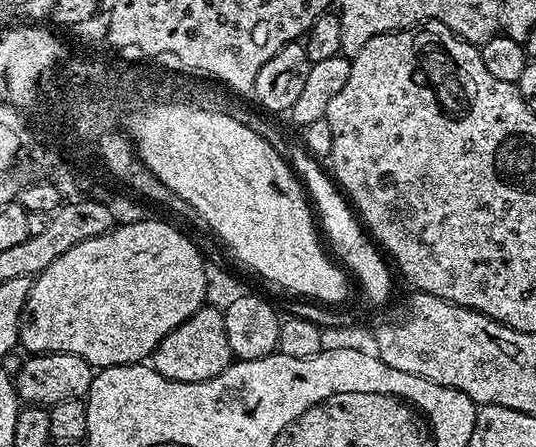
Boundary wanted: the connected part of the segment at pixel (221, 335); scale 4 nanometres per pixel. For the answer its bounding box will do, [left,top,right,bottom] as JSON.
[152,306,232,382]

